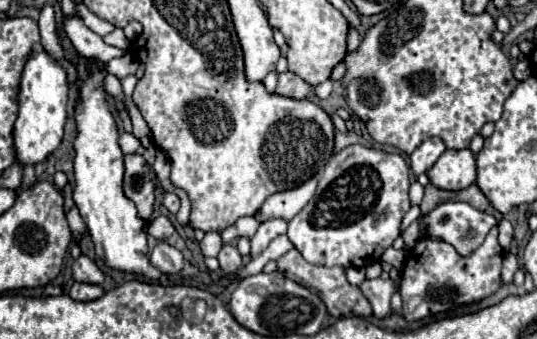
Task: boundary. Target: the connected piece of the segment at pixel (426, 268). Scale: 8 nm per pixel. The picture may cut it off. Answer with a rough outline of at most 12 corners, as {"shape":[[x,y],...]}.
{"shape":[[497,229],[469,257],[423,237],[401,275],[403,317],[479,303],[501,287]]}

